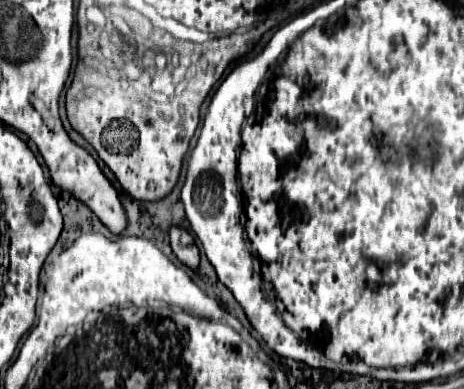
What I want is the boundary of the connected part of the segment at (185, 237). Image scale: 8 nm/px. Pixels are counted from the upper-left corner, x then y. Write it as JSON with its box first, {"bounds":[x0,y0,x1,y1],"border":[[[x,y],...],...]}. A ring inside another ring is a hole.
{"bounds":[170,226,200,270],"border":[[[170,226],[170,246],[182,264],[190,266],[192,270],[198,268],[198,262],[200,262],[198,248],[188,230],[184,230],[180,226]]]}

